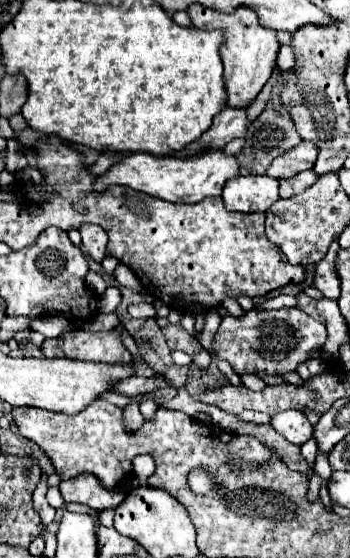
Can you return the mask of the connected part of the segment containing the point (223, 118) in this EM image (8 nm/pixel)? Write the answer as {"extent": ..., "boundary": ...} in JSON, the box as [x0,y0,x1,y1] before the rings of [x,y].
{"extent":[184,107,252,155],"boundary":[[[224,107],[214,117],[212,127],[196,143],[192,143],[184,151],[184,155],[198,153],[200,149],[206,149],[206,147],[224,147],[226,143],[230,143],[236,137],[246,137],[250,125],[252,125],[252,121],[246,115],[246,107],[242,107],[242,109]]]}

